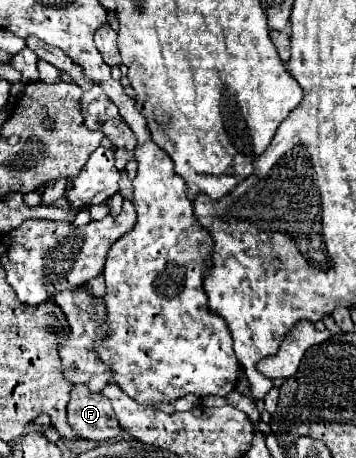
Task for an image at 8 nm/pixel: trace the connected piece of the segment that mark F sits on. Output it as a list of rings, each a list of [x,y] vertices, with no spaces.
[[[77,384],[71,390],[67,422],[83,440],[103,442],[121,434],[111,402],[103,394],[93,394],[83,384]]]

